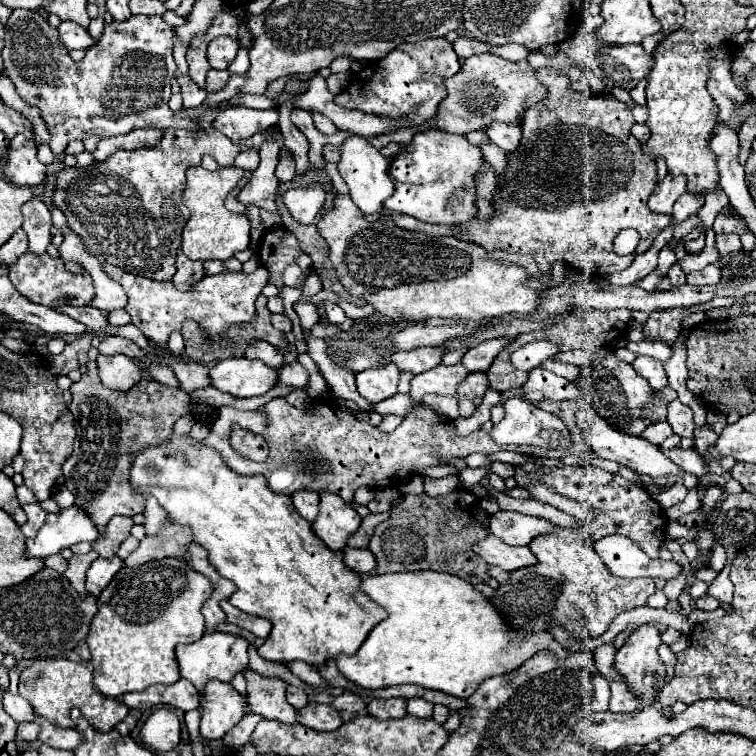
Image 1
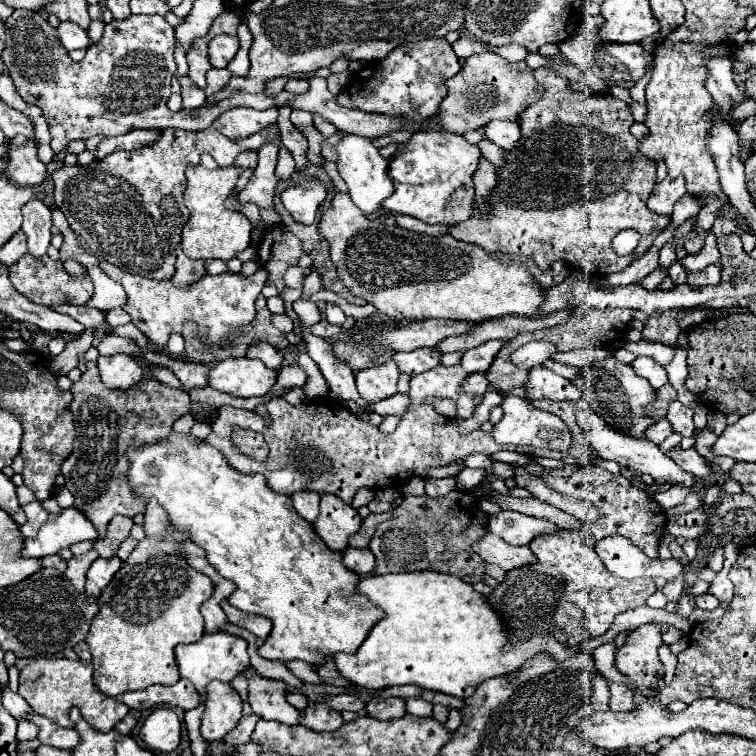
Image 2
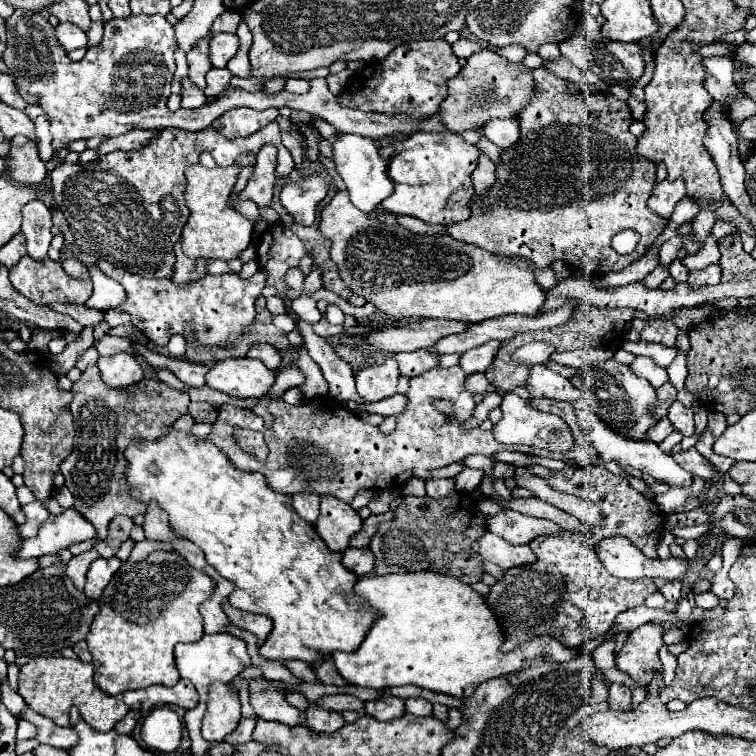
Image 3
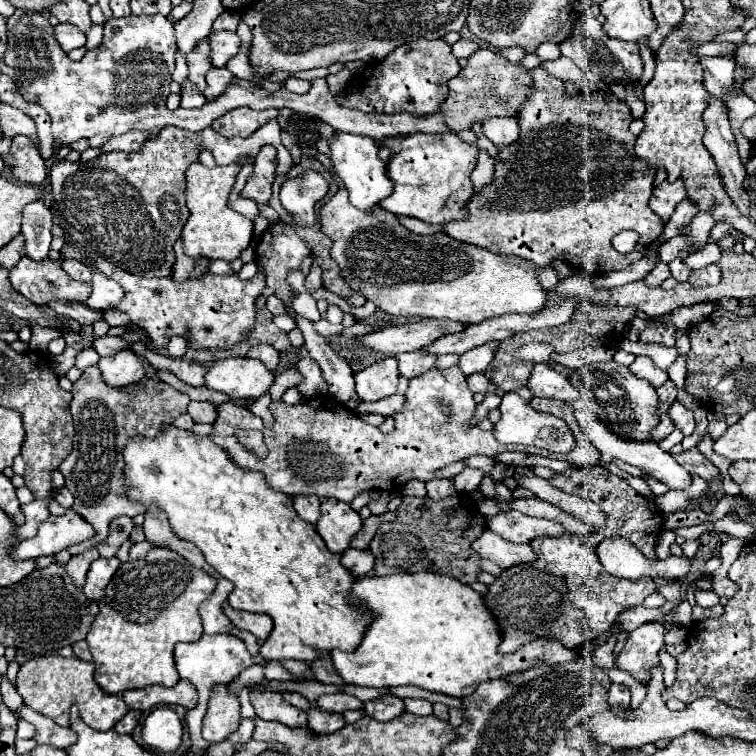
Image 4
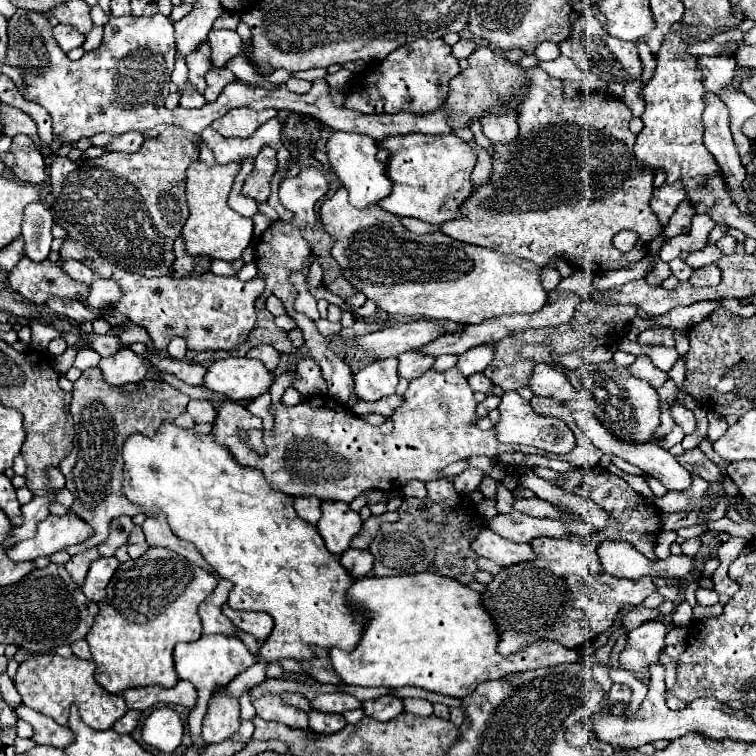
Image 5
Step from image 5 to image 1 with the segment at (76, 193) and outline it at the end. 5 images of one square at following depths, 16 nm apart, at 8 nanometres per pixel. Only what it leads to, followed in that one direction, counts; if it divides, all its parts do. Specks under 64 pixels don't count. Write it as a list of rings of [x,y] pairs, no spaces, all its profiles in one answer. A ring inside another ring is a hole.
[[[168,128],[158,148],[120,150],[106,162],[94,162],[82,170],[64,168],[62,172],[56,174],[54,204],[64,212],[68,228],[84,240],[88,252],[98,260],[108,262],[112,266],[120,266],[132,274],[140,274],[152,280],[172,280],[172,276],[176,274],[176,266],[174,266],[176,250],[180,248],[182,228],[188,220],[188,208],[182,204],[182,190],[186,186],[186,176],[184,176],[186,168],[200,166],[204,154],[212,156],[221,167],[232,165],[243,150],[259,148],[264,142],[264,135],[266,131],[259,132],[240,144],[233,144],[220,132],[208,132],[208,130],[192,132],[192,130]],[[286,148],[281,149],[279,163],[275,171],[276,177],[281,182],[291,181],[295,175],[295,162],[289,154],[286,154],[286,150]]]

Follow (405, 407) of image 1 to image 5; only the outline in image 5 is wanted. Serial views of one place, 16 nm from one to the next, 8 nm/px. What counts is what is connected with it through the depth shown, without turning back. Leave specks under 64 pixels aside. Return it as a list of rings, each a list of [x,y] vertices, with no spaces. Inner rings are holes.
[[[392,394],[392,396],[388,396],[388,398],[380,398],[378,402],[362,402],[362,400],[358,400],[352,410],[354,410],[358,416],[364,416],[364,414],[392,416],[392,412],[394,412],[396,408],[400,408],[400,404],[402,404],[402,396]]]

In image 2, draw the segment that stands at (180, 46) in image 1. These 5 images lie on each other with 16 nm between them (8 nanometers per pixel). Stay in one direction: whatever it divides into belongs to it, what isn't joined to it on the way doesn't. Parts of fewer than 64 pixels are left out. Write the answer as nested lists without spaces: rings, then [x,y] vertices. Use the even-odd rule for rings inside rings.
[[[176,41],[176,48],[174,50],[175,62],[177,65],[177,71],[175,73],[176,78],[179,78],[180,75],[187,75],[188,73],[188,64],[186,60],[186,52],[181,47],[178,41]]]

